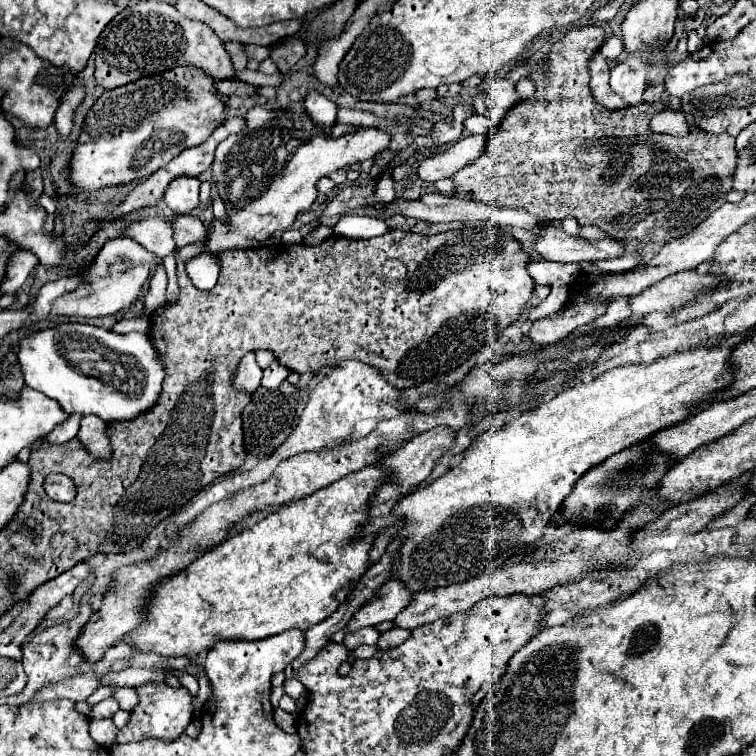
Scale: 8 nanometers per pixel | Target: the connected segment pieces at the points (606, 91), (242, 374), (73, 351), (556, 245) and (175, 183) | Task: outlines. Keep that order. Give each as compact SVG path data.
M595 53L593 59L591 59L591 81L589 81L589 87L591 87L591 95L593 99L603 105L603 107L609 107L609 109L619 109L625 105L623 99L619 99L619 95L611 93L611 87L609 87L609 65L607 61L601 57L601 53Z
M247 353L239 363L235 379L231 379L231 385L243 393L255 393L259 383L261 383L261 367L255 361L255 353Z
M65 323L29 335L19 343L17 357L25 385L55 399L69 415L97 415L105 423L131 421L151 409L159 399L165 375L147 335L117 335L85 323Z
M547 225L543 229L531 231L537 241L533 245L533 253L545 261L559 263L591 263L599 259L615 259L621 257L627 245L623 241L603 237L599 241L589 241L583 237L567 235L561 227Z
M173 179L165 191L165 203L175 215L189 215L199 205L199 179Z

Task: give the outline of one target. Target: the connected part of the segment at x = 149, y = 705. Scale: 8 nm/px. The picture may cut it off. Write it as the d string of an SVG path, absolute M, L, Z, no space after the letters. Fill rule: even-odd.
M147 683L147 685L139 685L135 691L139 695L139 703L131 711L129 723L123 729L119 729L119 733L117 733L119 743L143 741L149 737L173 741L191 723L193 705L191 705L191 695L187 689L171 689L167 683Z

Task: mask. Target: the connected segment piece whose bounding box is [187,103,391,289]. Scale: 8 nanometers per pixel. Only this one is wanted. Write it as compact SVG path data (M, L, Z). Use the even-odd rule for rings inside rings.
M261 103L249 109L245 115L245 129L237 135L229 135L225 141L219 143L215 151L215 161L211 167L211 181L215 185L217 195L223 199L227 207L229 222L223 224L214 220L209 229L209 239L203 243L207 247L207 253L201 253L195 259L187 261L187 273L191 281L197 285L209 283L209 289L211 289L217 283L217 275L219 275L219 265L215 259L217 253L225 249L245 249L251 239L257 239L263 243L271 235L289 229L295 223L297 213L307 211L317 199L315 183L321 177L329 177L337 169L347 169L367 159L373 159L375 155L383 153L389 147L389 141L391 141L391 133L383 127L359 127L353 133L333 139L333 137L315 133L315 129L297 129L291 123L291 119L283 113L283 109L277 105Z

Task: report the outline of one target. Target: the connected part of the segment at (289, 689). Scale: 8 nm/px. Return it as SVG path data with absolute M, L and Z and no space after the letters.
M285 679L285 681L283 681L283 691L297 701L297 699L303 695L305 689L303 689L303 685L301 685L297 679Z

